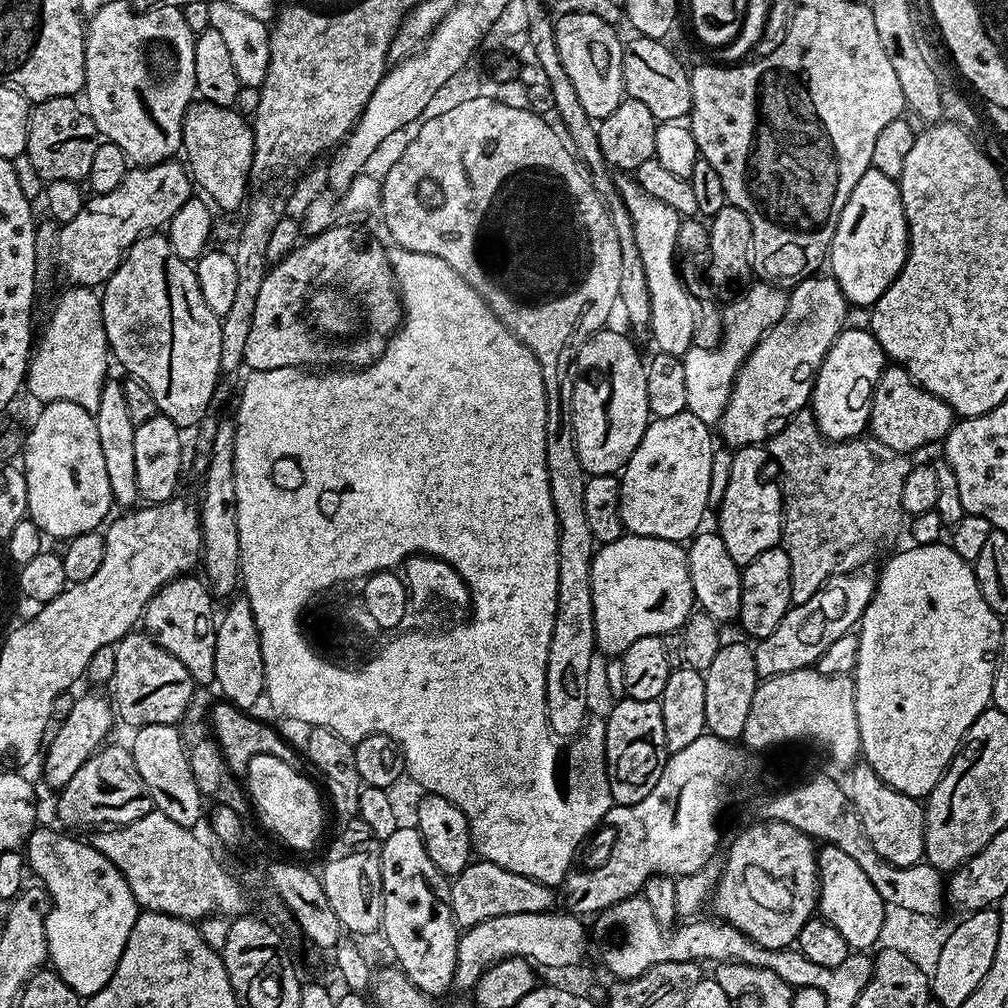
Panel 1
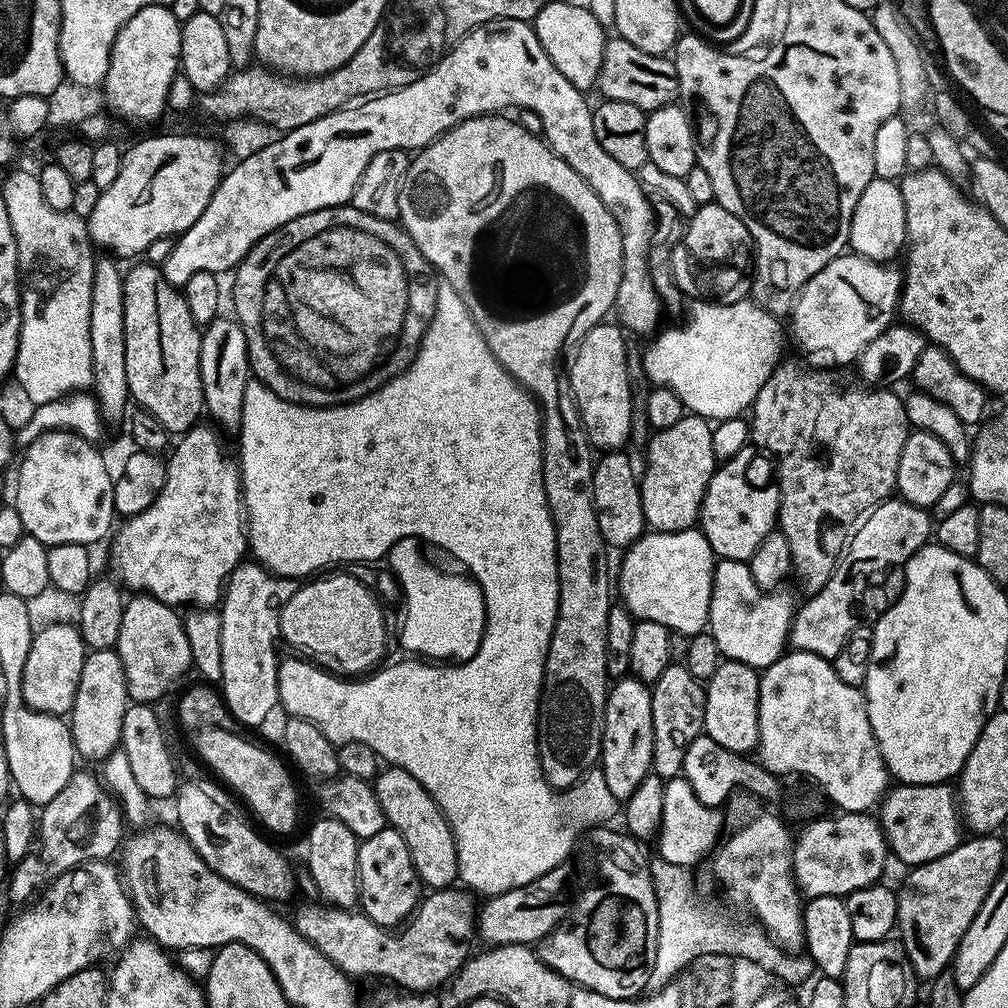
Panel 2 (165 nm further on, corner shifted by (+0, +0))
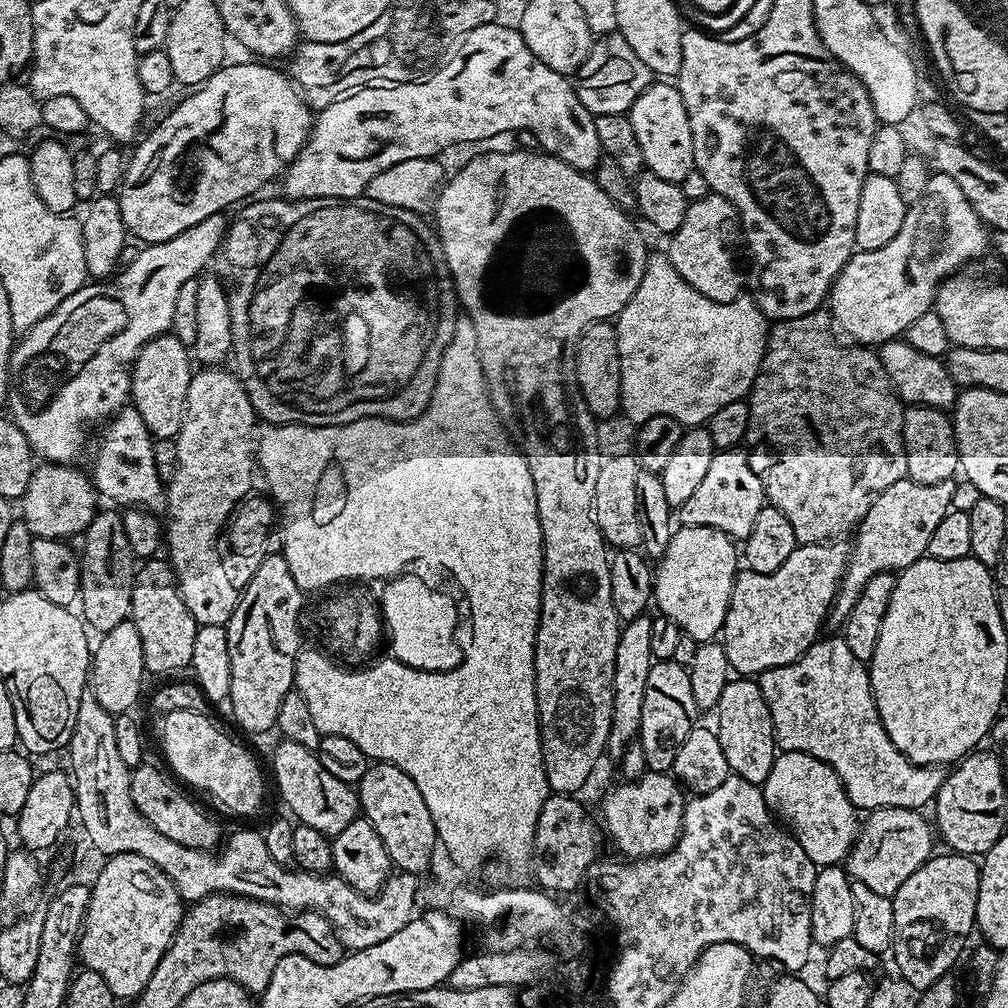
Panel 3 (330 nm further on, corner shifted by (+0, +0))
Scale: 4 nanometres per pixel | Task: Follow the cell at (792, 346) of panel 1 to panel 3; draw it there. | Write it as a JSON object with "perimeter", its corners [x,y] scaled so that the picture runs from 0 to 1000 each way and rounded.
{"perimeter":[[[926,170],[923,181],[919,181],[919,192],[911,196],[911,200],[901,203],[901,211],[897,213],[895,228],[879,240],[871,248],[846,249],[845,254],[837,261],[835,268],[825,281],[825,289],[819,299],[820,309],[824,316],[842,333],[842,338],[853,343],[872,343],[881,337],[896,334],[901,324],[915,312],[926,305],[929,288],[933,279],[948,273],[957,265],[960,257],[968,258],[982,246],[982,230],[975,218],[962,204],[958,192],[946,182],[946,177],[938,177],[938,173]]]}

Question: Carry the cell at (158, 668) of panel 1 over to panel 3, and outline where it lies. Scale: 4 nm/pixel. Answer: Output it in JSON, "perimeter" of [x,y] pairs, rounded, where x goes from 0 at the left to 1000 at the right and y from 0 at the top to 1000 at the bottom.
{"perimeter":[[[147,554],[136,563],[135,578],[131,580],[129,616],[141,635],[141,653],[148,668],[167,673],[182,668],[179,666],[189,660],[196,617],[190,612],[190,607],[185,605],[185,597],[181,597],[175,581],[175,566],[166,555]]]}

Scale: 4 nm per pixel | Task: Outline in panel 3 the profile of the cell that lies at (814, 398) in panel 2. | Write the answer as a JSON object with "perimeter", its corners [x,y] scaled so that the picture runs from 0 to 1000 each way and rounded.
{"perimeter":[[[811,308],[804,312],[796,312],[792,315],[783,317],[771,317],[765,322],[762,330],[762,342],[760,351],[756,355],[756,363],[750,372],[750,378],[746,388],[742,390],[740,396],[744,407],[744,423],[742,424],[741,436],[763,437],[768,443],[774,447],[774,453],[770,456],[770,461],[760,468],[760,496],[765,503],[776,506],[788,522],[788,534],[791,541],[795,540],[819,540],[832,537],[837,534],[841,527],[852,521],[853,516],[867,502],[867,494],[879,486],[879,482],[887,482],[887,478],[898,475],[899,466],[899,446],[897,445],[897,436],[895,435],[895,419],[897,418],[898,402],[892,393],[889,392],[885,381],[881,377],[879,367],[875,363],[872,352],[861,343],[841,343],[836,345],[833,341],[825,338],[825,333],[821,330],[823,325],[823,313],[820,309]]]}

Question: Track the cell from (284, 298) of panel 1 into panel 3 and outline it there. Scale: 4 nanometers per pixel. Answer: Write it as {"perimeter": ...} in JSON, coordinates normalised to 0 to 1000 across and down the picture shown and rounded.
{"perimeter":[[[277,196],[278,198],[258,198],[251,197],[243,201],[237,207],[238,211],[234,214],[234,219],[225,223],[222,237],[218,239],[217,247],[212,255],[212,262],[222,266],[220,269],[220,281],[226,287],[226,303],[228,304],[228,323],[230,324],[230,348],[229,352],[234,353],[233,368],[238,374],[238,380],[246,389],[246,399],[250,403],[250,408],[254,410],[259,418],[266,421],[307,421],[308,423],[335,423],[343,419],[355,419],[359,415],[379,415],[380,417],[413,417],[423,407],[427,395],[431,391],[431,383],[435,375],[435,367],[438,359],[438,351],[442,343],[446,343],[446,335],[450,331],[450,323],[454,313],[454,295],[452,293],[452,283],[450,276],[444,270],[444,261],[442,260],[441,250],[437,243],[437,235],[433,233],[430,223],[421,219],[422,215],[415,210],[408,210],[405,207],[395,204],[378,204],[360,200],[358,197],[340,198],[339,196],[321,196],[317,199],[311,198],[287,198]]]}

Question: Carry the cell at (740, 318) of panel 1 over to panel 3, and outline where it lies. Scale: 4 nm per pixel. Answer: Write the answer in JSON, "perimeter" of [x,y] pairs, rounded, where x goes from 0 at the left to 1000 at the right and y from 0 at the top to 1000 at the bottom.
{"perimeter":[[[648,249],[644,253],[641,268],[636,270],[636,274],[637,280],[633,280],[633,288],[627,290],[626,296],[619,300],[619,305],[614,307],[609,317],[611,342],[615,352],[615,403],[618,412],[626,416],[631,423],[650,413],[664,413],[680,423],[701,422],[703,415],[712,411],[712,407],[716,407],[716,403],[724,403],[724,399],[737,397],[746,388],[752,367],[756,363],[756,355],[760,351],[764,318],[745,293],[742,295],[741,292],[735,292],[730,297],[717,302],[692,292],[692,288],[688,288],[688,284],[685,284],[679,279],[673,272],[673,268],[669,268],[669,264],[658,249]]]}

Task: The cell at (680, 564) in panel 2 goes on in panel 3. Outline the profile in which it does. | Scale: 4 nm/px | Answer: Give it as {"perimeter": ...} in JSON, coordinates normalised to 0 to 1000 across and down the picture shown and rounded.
{"perimeter":[[[675,522],[668,527],[660,549],[655,552],[647,572],[647,590],[649,599],[655,603],[654,610],[664,611],[674,621],[678,630],[688,633],[692,637],[706,637],[715,630],[720,605],[724,597],[726,582],[732,570],[732,540],[727,533],[716,526],[708,526],[704,522]]]}

